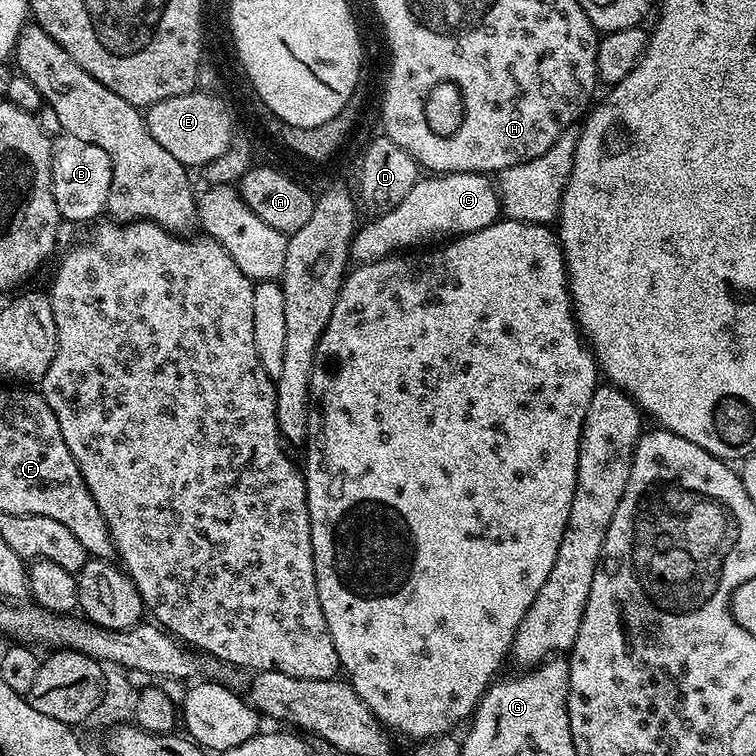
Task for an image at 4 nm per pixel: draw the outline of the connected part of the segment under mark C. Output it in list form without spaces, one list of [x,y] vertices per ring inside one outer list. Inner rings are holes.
[[[482,172],[428,174],[416,181],[410,194],[406,194],[406,198],[402,198],[394,210],[379,213],[365,228],[364,225],[357,227],[352,237],[351,259],[367,262],[405,250],[416,250],[429,242],[477,232],[495,224],[501,216],[500,193],[491,175]]]

